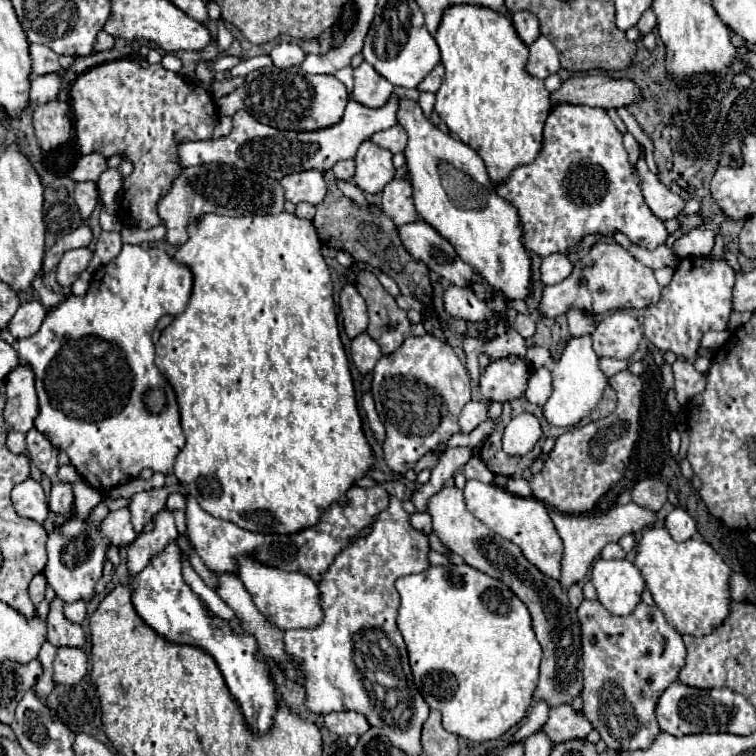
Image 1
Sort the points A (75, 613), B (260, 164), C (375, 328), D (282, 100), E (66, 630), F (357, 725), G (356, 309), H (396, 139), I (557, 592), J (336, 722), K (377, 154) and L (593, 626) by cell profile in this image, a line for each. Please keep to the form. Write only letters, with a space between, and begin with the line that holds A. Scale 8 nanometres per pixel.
A
B
C
D
E
F J
G
H
I
K
L

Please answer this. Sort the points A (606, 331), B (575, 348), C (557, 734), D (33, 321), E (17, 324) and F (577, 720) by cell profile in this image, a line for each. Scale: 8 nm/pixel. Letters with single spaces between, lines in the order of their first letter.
A
B
C F
D E

